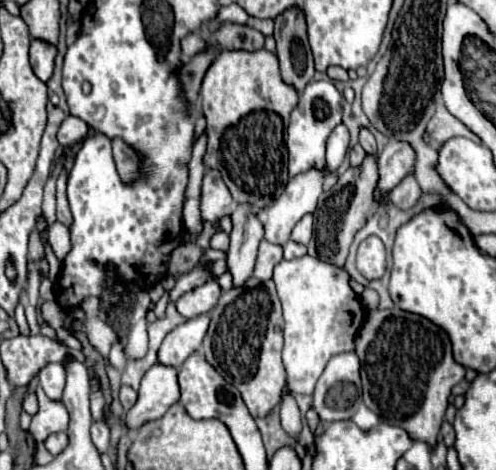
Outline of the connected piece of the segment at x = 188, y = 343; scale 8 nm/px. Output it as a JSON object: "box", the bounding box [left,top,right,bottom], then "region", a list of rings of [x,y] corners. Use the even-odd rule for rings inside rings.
{"box":[157,314,209,368],"region":[[[201,314],[197,318],[187,320],[185,324],[171,330],[157,354],[157,364],[181,368],[181,364],[187,360],[187,356],[201,348],[201,342],[205,338],[209,326],[209,314]]]}

